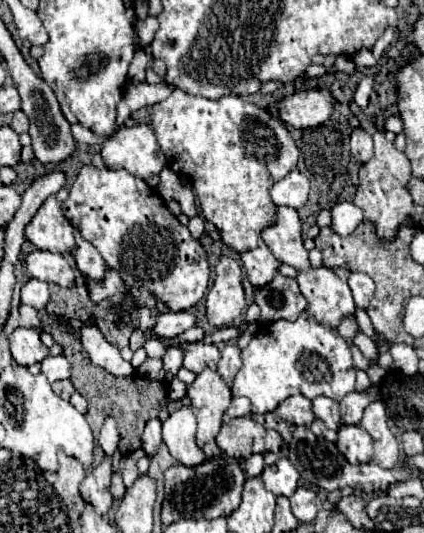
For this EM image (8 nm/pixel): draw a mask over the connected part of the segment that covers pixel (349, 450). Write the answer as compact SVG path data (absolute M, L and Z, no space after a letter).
M344 425L338 431L336 447L352 465L370 463L374 455L374 439L360 425Z

